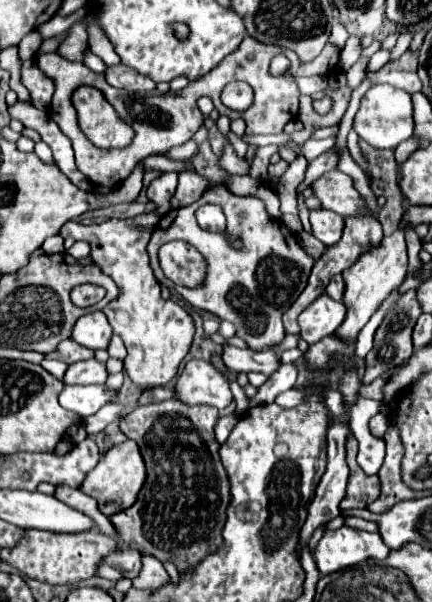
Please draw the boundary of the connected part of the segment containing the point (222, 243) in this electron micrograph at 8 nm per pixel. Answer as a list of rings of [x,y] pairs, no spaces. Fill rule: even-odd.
[[[222,183],[212,189],[212,203],[224,209],[226,229],[222,233],[204,231],[198,225],[194,213],[169,212],[163,218],[161,217],[148,245],[154,275],[160,281],[160,285],[180,293],[192,307],[210,311],[220,319],[232,321],[238,327],[238,337],[246,339],[250,349],[262,351],[266,347],[278,345],[286,335],[282,327],[282,313],[304,291],[310,271],[314,267],[314,259],[302,249],[296,235],[282,221],[276,221],[274,217],[268,215],[262,199],[234,195]],[[228,237],[240,239],[242,247],[234,249],[228,243]],[[174,239],[188,241],[206,257],[208,273],[202,287],[188,289],[188,287],[176,285],[160,269],[158,249],[160,245]]]

